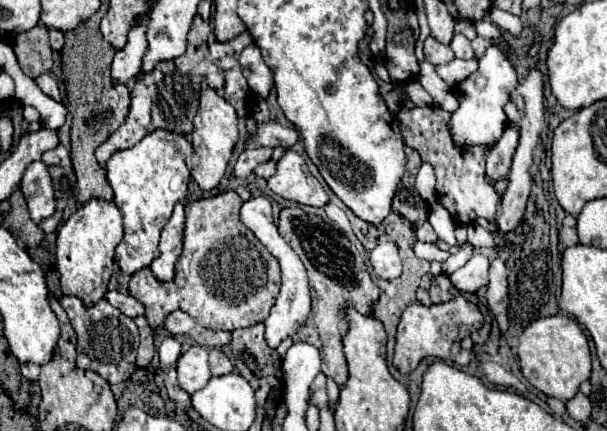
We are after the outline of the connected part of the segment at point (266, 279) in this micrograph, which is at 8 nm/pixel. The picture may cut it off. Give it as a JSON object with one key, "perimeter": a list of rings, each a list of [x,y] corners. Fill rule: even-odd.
{"perimeter":[[[236,191],[190,201],[186,205],[184,251],[176,263],[176,277],[170,283],[162,283],[148,267],[132,275],[130,295],[144,305],[144,315],[152,329],[162,327],[166,315],[174,309],[186,311],[208,329],[224,331],[250,327],[268,317],[278,295],[280,267],[266,247],[262,251],[254,233],[240,221],[240,205],[242,199]],[[242,243],[254,251],[244,251]]]}

